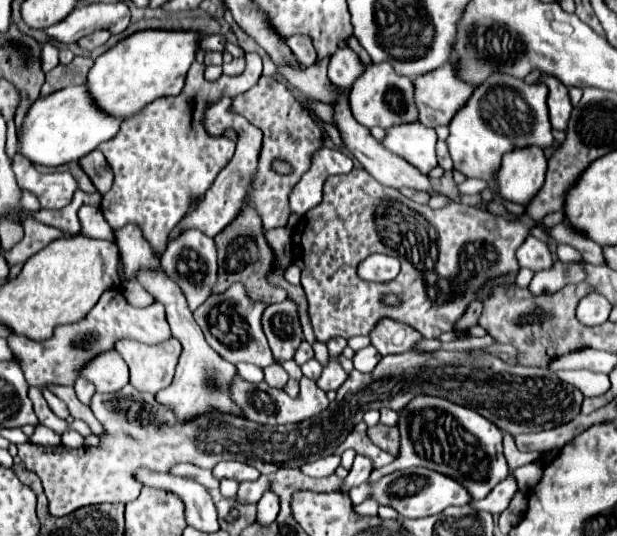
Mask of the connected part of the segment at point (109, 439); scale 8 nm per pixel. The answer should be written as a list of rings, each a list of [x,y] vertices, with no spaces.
[[[442,349],[436,353],[406,351],[382,357],[378,367],[368,375],[352,371],[338,389],[336,399],[322,413],[300,423],[256,425],[240,415],[220,411],[206,411],[192,421],[178,423],[174,411],[160,405],[156,395],[140,393],[132,385],[126,385],[116,393],[96,393],[90,403],[104,427],[98,447],[72,449],[64,445],[42,447],[24,443],[18,445],[18,455],[24,467],[40,477],[50,501],[50,513],[64,517],[86,505],[134,501],[142,489],[142,483],[136,479],[140,467],[160,473],[170,471],[176,463],[212,469],[216,463],[230,459],[250,463],[264,475],[272,475],[282,467],[300,467],[308,461],[332,455],[368,409],[390,407],[398,411],[406,407],[414,395],[438,395],[470,407],[512,437],[554,429],[572,421],[580,413],[584,399],[572,385],[562,385],[558,393],[558,399],[548,401],[548,369],[542,367],[508,365],[490,353],[454,353]]]

